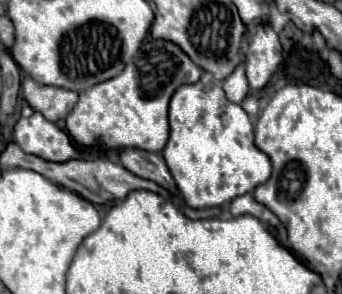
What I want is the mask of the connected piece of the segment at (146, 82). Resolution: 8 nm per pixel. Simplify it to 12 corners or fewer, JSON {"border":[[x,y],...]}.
{"border":[[168,40],[86,92],[76,144],[160,152],[168,104],[204,70]]}

